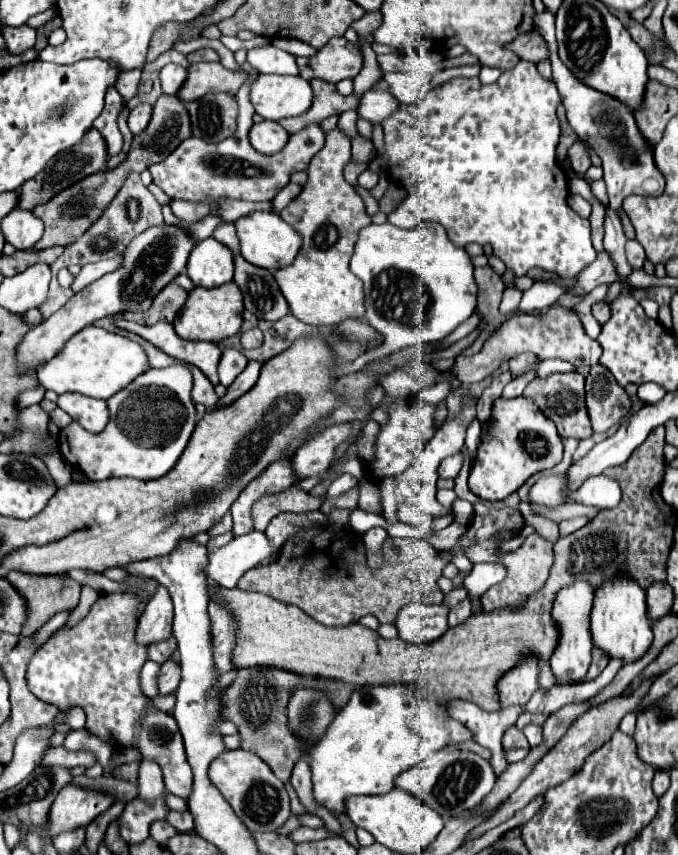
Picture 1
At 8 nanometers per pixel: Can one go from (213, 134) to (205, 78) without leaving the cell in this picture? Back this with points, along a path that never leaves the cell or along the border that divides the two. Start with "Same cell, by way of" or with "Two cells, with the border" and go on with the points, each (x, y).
Two cells, with the border (185, 104), (189, 103), (190, 101), (195, 101), (196, 99), (200, 99), (200, 97), (204, 97), (204, 95), (207, 94), (221, 92), (235, 94)

